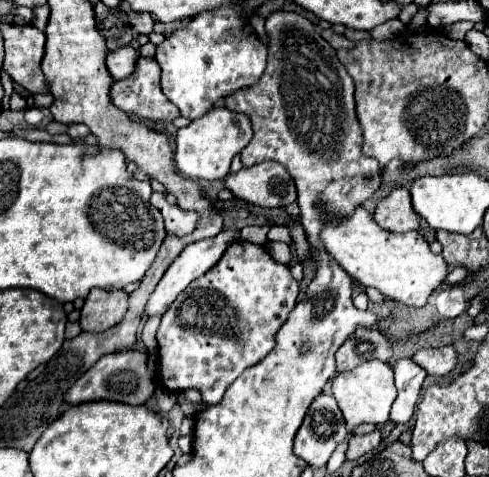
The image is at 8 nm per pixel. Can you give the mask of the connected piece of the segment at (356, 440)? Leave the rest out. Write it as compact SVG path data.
M374 429L372 433L366 433L366 435L352 435L350 441L348 441L348 451L346 451L346 457L348 459L358 459L362 455L366 455L368 451L372 451L374 447L378 447L382 441L382 435L378 429Z

